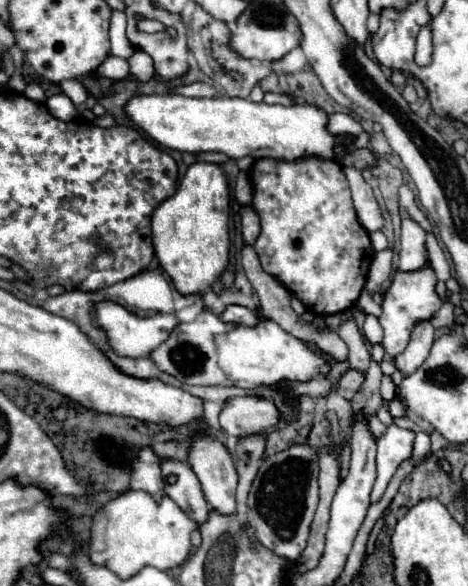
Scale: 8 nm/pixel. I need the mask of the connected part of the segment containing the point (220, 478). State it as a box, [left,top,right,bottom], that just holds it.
[188,437,238,515]

